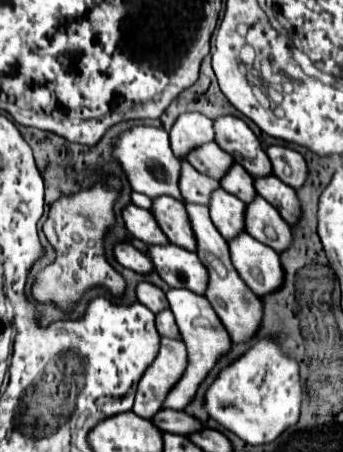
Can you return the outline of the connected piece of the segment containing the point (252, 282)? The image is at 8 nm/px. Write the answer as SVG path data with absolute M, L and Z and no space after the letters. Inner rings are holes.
M240 233L232 239L228 239L232 265L242 277L242 281L260 297L264 297L270 291L278 289L278 283L282 283L282 267L278 253L250 237L248 233ZM258 267L262 273L262 281L256 281L250 273L250 269Z

